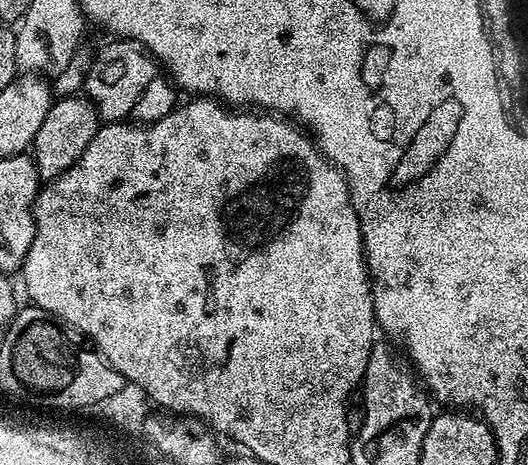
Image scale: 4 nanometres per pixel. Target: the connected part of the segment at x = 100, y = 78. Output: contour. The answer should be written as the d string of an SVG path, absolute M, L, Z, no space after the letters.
M112 40L97 52L88 64L88 75L84 80L83 93L92 104L101 123L123 122L131 115L142 88L158 77L158 63L138 42Z

